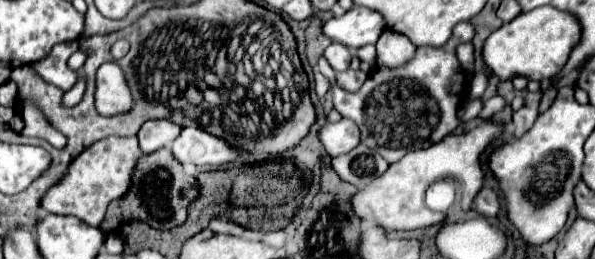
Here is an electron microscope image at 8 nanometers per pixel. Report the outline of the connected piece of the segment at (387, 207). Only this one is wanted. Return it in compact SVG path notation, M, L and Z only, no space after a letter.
M488 121L468 133L462 133L462 135L450 133L440 143L432 143L426 149L406 153L398 163L392 163L386 173L382 173L370 185L366 185L364 189L360 189L358 193L352 195L350 205L352 205L354 215L362 221L372 221L372 223L380 225L386 231L420 229L420 227L428 227L434 223L442 223L446 219L446 215L428 209L424 203L426 189L434 181L440 181L440 179L464 181L462 201L464 201L464 209L470 209L472 199L476 197L478 189L482 187L482 177L484 177L478 157L486 149L486 145L500 133L502 133L502 127Z

